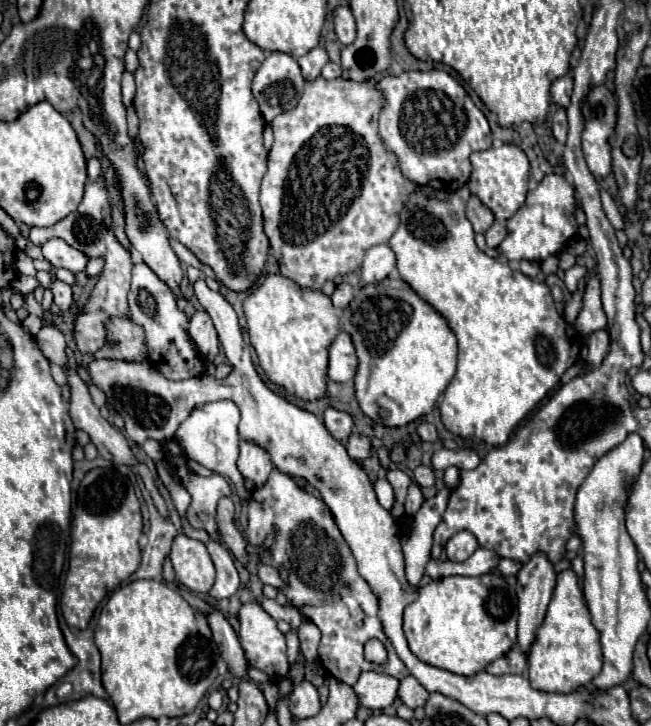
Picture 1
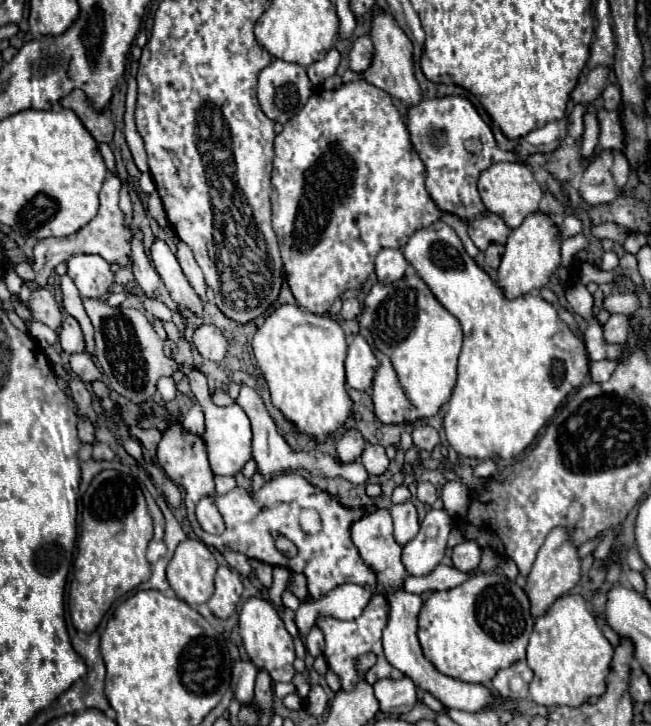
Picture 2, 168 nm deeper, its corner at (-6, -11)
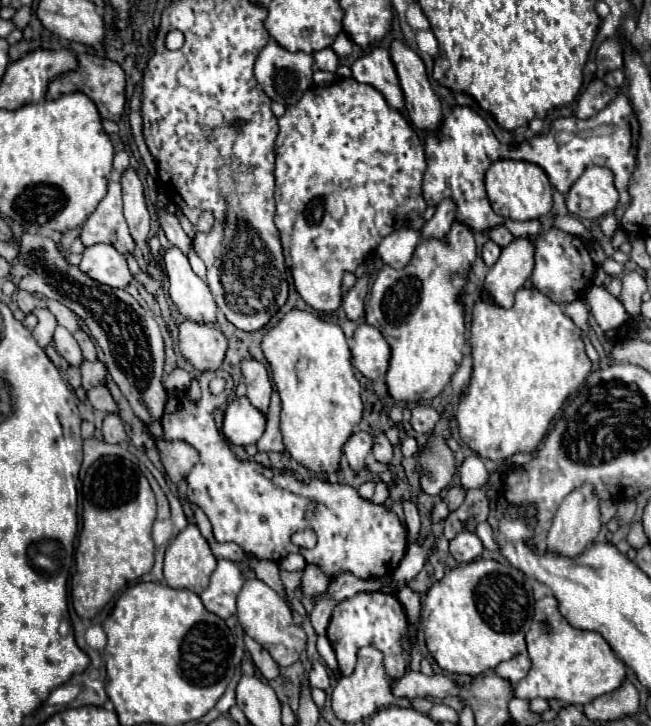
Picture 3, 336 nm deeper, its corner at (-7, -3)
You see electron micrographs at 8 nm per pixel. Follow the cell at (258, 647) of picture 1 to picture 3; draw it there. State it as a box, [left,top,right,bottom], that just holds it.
[237,577,307,667]

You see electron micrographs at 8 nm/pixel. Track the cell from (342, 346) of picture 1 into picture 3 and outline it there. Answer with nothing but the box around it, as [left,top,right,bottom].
[351,323,391,379]

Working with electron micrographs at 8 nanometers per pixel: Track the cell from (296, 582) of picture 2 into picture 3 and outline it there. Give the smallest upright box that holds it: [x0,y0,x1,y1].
[301,565,331,597]

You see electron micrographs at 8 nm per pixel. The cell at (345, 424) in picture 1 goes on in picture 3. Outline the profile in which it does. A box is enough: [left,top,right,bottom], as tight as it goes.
[345,431,373,471]

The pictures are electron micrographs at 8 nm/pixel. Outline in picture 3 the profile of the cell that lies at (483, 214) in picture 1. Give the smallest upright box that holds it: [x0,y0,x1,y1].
[489,225,513,247]

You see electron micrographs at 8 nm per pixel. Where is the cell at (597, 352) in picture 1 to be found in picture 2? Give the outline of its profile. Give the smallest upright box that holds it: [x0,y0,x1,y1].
[604,315,630,345]

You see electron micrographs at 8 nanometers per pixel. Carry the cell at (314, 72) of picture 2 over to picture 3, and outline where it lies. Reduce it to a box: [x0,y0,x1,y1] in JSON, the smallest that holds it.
[313,49,339,71]

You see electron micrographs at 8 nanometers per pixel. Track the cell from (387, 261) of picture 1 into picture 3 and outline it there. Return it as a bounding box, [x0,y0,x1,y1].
[377,227,421,269]

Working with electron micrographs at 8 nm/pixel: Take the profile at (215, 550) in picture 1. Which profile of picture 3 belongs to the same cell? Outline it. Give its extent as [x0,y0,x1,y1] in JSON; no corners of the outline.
[201,559,243,619]

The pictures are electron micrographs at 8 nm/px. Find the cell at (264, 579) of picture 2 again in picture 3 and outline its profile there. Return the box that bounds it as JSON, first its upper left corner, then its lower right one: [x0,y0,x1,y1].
[281,571,303,591]

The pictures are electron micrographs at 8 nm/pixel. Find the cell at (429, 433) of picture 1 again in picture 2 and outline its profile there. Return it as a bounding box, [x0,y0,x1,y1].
[412,425,440,451]

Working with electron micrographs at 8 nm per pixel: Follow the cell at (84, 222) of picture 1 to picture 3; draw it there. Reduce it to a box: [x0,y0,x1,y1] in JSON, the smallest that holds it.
[81,181,135,253]

